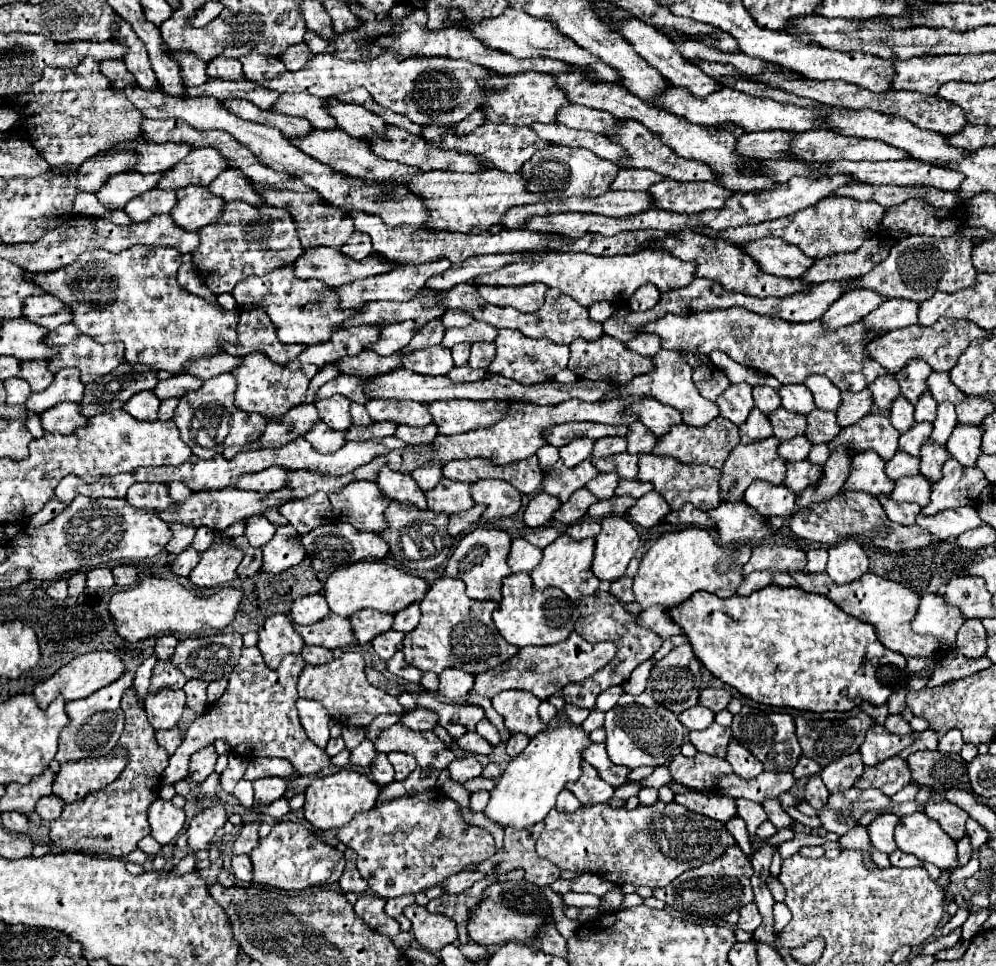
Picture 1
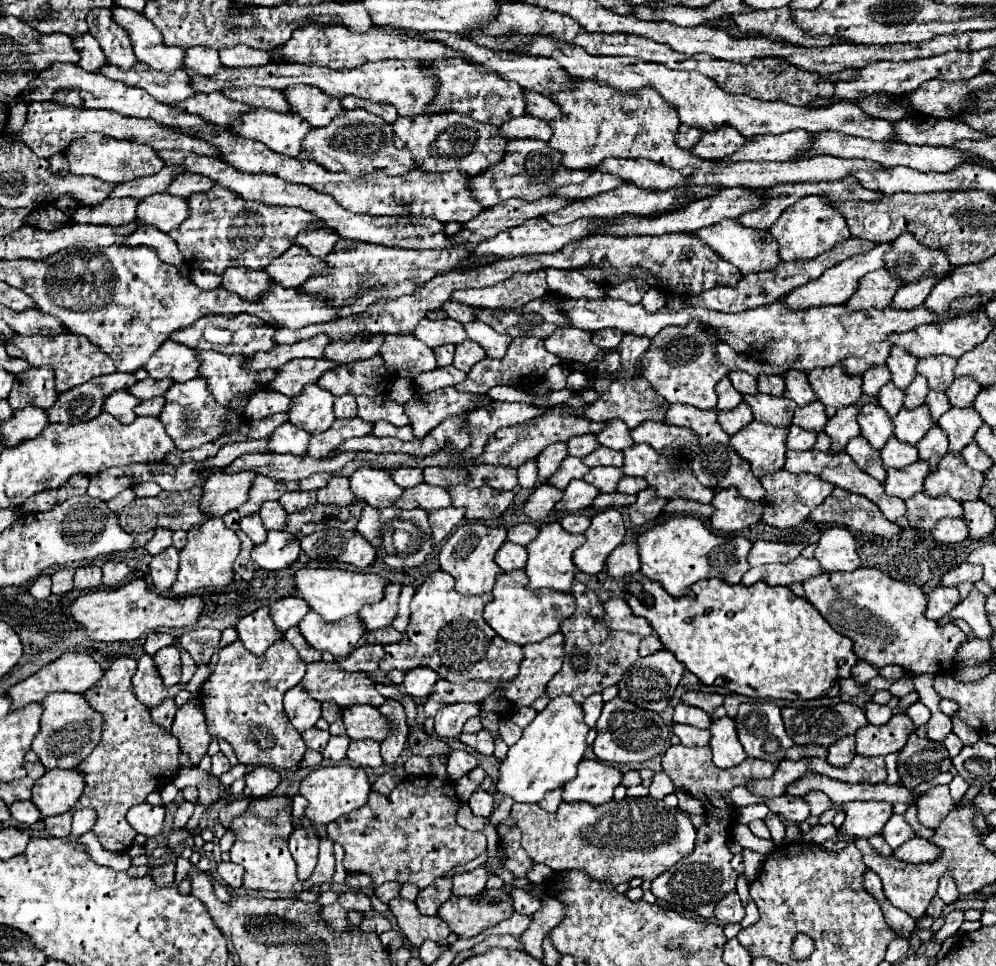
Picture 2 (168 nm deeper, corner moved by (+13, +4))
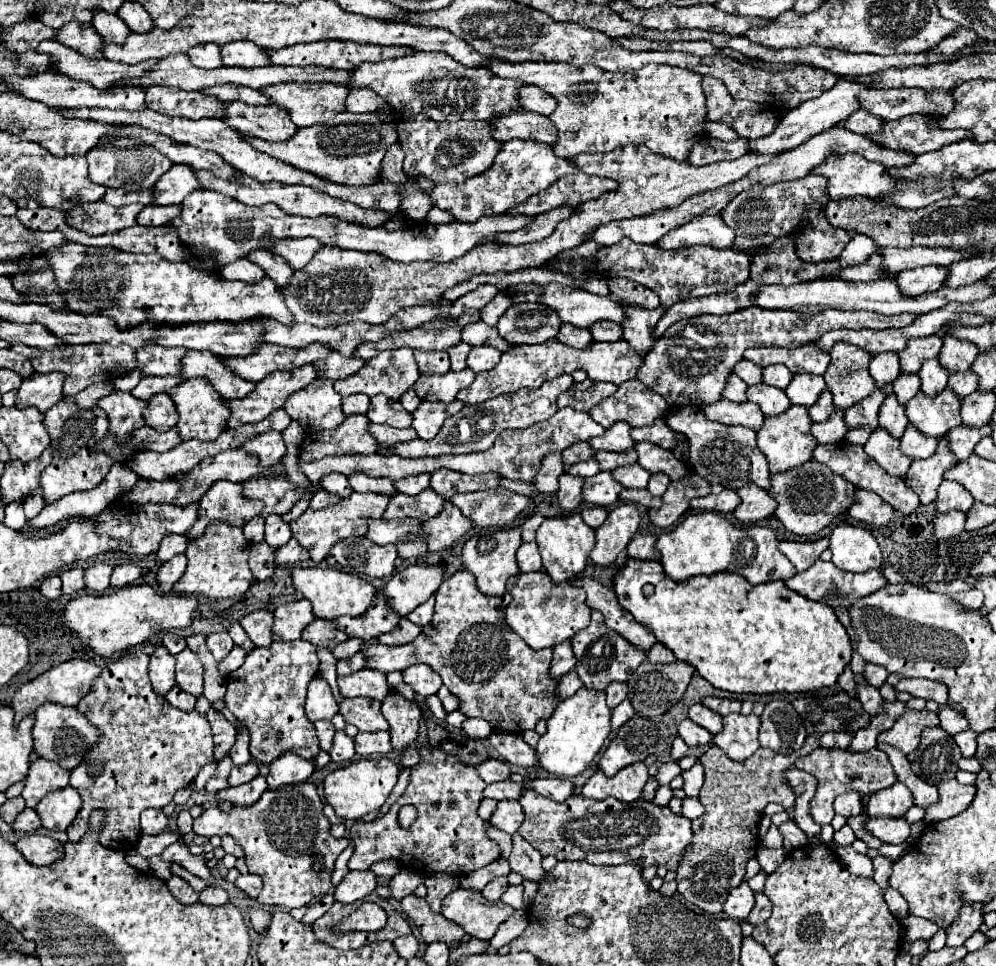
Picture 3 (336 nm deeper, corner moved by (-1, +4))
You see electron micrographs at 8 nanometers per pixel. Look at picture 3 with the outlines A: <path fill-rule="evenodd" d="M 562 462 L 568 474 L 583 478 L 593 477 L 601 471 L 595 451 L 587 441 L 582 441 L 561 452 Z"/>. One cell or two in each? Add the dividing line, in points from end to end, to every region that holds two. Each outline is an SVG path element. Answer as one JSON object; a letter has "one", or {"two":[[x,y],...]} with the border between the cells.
{"A":{"two":[[594,456],[592,455],[585,460],[576,462],[566,469]]}}

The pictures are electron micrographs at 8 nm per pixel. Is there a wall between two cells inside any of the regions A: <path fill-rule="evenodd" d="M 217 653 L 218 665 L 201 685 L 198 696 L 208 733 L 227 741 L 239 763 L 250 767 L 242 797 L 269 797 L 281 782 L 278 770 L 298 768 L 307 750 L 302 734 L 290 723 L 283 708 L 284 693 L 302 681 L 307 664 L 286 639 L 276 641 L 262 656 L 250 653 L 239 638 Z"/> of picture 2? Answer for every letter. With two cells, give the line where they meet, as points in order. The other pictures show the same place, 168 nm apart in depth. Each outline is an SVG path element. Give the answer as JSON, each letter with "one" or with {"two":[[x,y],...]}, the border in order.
{"A":{"two":[[250,767],[256,765],[269,766],[277,771]]}}

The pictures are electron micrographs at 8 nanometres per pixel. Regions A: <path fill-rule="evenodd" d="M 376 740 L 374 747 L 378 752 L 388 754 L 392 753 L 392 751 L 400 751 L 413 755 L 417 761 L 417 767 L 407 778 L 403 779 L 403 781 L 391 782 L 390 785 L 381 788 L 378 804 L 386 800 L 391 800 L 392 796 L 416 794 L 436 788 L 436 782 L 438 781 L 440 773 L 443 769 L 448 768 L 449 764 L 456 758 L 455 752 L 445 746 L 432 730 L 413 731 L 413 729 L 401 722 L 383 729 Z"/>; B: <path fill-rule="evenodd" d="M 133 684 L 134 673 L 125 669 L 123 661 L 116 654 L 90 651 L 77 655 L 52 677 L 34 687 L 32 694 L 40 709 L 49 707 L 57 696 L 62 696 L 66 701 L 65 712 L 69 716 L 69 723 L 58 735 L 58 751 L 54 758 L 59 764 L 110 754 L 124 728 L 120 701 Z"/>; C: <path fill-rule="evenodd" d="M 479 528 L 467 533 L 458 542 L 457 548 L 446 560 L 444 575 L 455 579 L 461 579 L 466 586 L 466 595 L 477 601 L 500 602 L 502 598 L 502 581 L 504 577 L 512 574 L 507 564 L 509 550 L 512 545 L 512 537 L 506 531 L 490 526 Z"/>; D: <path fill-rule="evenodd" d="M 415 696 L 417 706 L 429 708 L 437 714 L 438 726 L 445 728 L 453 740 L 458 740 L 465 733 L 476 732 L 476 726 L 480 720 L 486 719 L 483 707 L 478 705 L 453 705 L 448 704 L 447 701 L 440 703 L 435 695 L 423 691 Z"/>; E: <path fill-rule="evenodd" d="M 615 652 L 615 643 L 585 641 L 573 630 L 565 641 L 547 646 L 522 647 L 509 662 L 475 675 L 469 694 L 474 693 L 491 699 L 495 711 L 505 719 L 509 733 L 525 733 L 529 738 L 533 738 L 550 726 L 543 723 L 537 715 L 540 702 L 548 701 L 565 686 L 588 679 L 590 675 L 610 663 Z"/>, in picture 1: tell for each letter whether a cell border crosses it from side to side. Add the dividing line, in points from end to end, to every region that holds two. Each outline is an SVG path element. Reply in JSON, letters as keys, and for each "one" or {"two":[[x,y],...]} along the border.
{"A":"one","B":{"two":[[125,669],[109,684],[83,698],[66,702]]},"C":"one","D":"one","E":{"two":[[493,700],[498,693],[505,689],[520,689],[528,691],[540,701]]}}

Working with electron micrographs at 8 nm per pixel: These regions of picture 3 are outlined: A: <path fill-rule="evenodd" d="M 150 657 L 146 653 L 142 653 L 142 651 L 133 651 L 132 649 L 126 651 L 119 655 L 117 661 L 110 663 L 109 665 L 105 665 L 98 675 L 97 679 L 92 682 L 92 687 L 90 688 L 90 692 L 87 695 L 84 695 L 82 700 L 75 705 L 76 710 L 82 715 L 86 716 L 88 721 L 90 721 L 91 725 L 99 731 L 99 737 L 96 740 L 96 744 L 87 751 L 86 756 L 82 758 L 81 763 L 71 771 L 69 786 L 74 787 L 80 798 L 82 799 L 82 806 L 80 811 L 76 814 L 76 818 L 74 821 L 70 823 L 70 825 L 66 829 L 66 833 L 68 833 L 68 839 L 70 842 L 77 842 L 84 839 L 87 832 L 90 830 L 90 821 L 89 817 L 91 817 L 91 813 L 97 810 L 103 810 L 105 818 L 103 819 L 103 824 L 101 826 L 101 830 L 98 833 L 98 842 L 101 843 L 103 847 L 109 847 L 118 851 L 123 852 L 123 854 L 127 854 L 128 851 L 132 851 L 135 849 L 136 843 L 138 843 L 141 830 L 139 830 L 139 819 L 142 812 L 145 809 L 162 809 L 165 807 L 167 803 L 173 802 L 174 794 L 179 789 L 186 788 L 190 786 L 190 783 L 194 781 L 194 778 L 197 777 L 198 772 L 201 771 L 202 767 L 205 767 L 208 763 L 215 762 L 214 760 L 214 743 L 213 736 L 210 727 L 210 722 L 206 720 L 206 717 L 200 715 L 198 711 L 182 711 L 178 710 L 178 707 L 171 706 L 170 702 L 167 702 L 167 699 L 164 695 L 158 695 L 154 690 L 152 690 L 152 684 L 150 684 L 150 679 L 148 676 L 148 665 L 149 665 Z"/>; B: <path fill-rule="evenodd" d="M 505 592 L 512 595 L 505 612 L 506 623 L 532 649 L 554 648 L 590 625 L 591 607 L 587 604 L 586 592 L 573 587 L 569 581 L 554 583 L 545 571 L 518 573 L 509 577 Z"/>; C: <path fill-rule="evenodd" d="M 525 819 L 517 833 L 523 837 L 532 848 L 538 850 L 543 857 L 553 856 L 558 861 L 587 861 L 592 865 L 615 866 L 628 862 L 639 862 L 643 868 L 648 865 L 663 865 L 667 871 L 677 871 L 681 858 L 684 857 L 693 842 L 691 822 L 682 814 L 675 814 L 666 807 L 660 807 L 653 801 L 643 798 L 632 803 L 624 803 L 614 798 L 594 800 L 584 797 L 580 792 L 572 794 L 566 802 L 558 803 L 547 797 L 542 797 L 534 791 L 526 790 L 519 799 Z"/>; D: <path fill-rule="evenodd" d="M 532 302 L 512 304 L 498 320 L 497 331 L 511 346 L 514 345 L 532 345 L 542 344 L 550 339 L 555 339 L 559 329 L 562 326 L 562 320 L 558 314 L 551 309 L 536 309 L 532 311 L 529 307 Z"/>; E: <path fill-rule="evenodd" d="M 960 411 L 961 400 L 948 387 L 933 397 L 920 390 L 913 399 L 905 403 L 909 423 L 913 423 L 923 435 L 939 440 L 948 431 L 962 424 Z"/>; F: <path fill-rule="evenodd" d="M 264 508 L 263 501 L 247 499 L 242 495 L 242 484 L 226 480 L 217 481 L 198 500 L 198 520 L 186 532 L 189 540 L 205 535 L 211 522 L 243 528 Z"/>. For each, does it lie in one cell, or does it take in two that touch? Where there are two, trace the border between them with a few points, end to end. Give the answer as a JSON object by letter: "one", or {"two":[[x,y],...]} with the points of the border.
{"A":"one","B":"one","C":"one","D":"one","E":"one","F":"one"}

